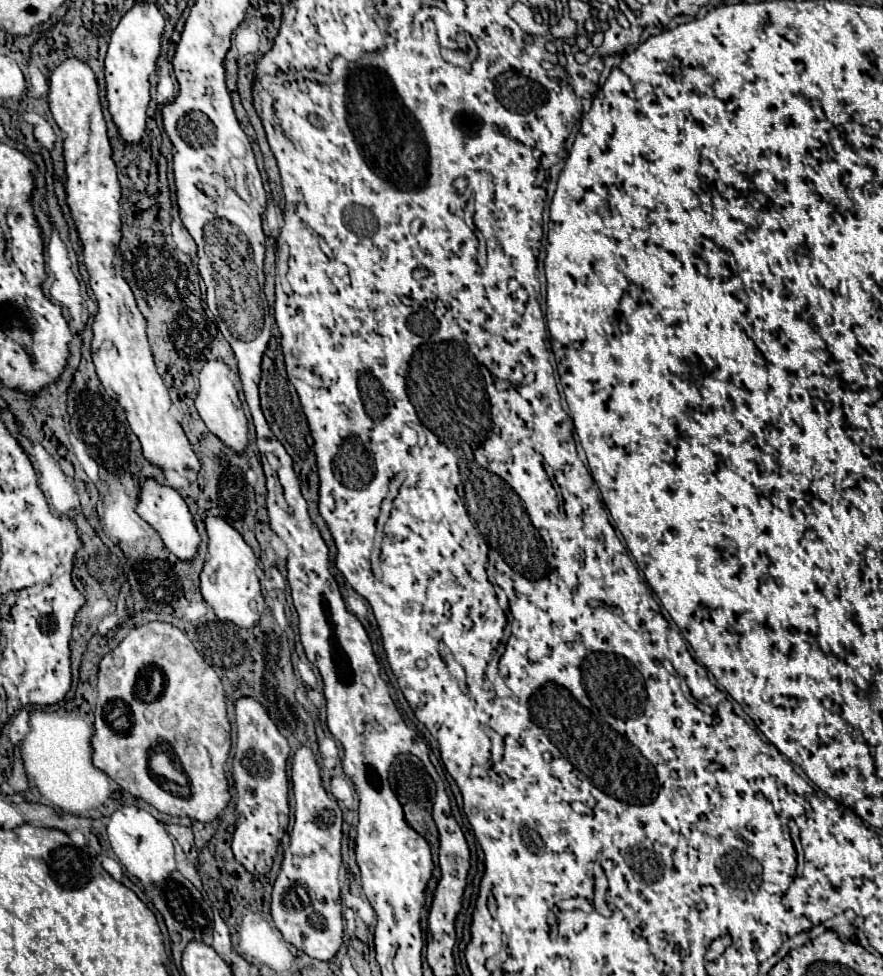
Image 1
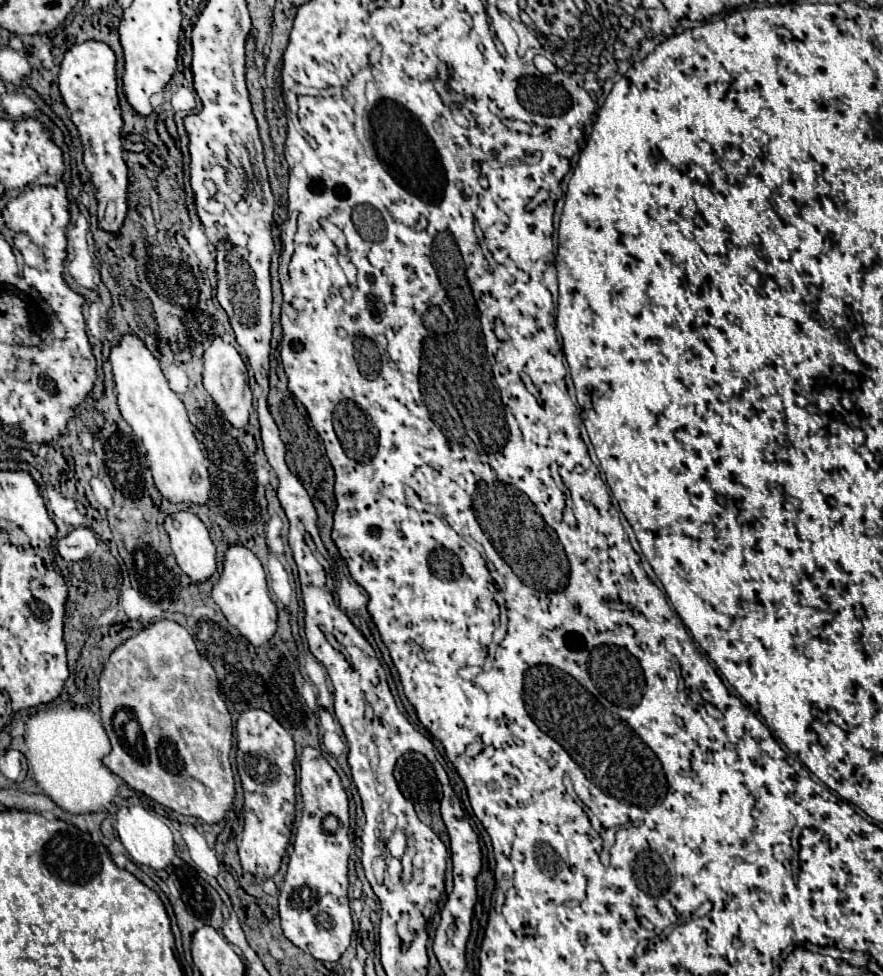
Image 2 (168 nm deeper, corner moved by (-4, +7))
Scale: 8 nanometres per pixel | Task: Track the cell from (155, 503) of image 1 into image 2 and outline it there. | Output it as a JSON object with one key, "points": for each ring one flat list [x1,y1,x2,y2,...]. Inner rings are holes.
{"points":[[190,510,172,512,164,520,178,566,192,580,204,582,216,570,216,548,204,522]]}

